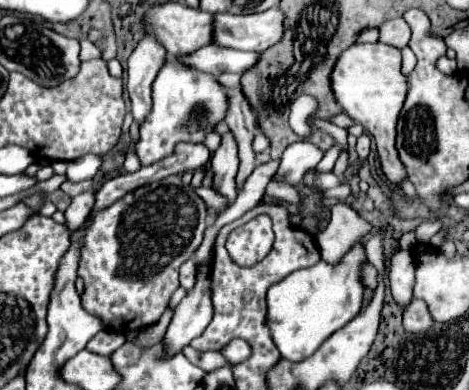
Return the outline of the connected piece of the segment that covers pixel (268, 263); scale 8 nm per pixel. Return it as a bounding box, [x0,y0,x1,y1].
[192,202,320,374]

